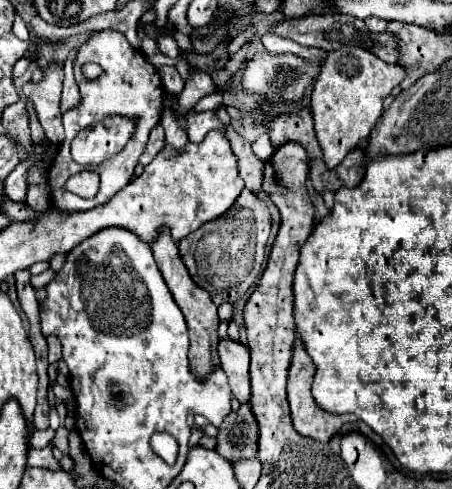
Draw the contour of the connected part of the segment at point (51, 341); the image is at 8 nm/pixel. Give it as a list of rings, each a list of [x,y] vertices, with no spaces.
[[[48,337],[48,349],[50,349],[50,353],[48,353],[50,363],[56,363],[62,359],[62,343],[58,337]]]

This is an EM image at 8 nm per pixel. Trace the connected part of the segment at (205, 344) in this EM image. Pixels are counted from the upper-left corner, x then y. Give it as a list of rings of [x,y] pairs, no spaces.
[[[164,227],[160,229],[156,241],[152,243],[152,253],[156,259],[156,265],[174,297],[174,301],[178,303],[178,307],[182,309],[184,317],[186,317],[186,325],[190,331],[190,365],[192,371],[200,377],[206,377],[212,369],[218,367],[218,315],[216,315],[216,305],[210,299],[210,293],[206,293],[206,289],[198,287],[192,277],[188,275],[188,269],[178,253],[178,245],[172,241],[170,231]]]

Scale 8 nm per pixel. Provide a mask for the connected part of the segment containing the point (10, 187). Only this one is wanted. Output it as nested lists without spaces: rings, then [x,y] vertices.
[[[24,159],[6,179],[4,179],[4,193],[12,199],[12,201],[26,201],[26,171],[32,165],[30,159]]]

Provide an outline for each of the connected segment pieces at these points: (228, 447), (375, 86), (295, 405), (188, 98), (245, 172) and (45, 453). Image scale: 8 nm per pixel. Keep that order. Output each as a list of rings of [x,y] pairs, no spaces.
[[[240,403],[238,411],[230,411],[224,421],[218,425],[218,435],[216,435],[216,447],[214,447],[224,459],[234,461],[234,459],[252,459],[258,453],[258,423],[254,417],[254,411],[250,403]]]
[[[342,45],[330,51],[322,63],[322,73],[314,83],[312,91],[312,117],[318,143],[324,151],[324,161],[332,169],[336,167],[358,143],[368,137],[376,121],[382,115],[382,101],[392,93],[394,87],[404,79],[404,67],[398,63],[386,63],[374,53],[362,47]]]
[[[296,341],[294,351],[292,351],[292,363],[288,369],[288,403],[290,403],[290,411],[292,411],[292,423],[294,423],[294,429],[302,437],[308,437],[308,439],[314,439],[320,443],[328,443],[340,431],[340,427],[344,423],[348,423],[356,417],[354,415],[330,415],[316,405],[314,397],[310,395],[310,383],[312,383],[314,373],[316,373],[316,367],[314,367],[312,359],[308,357],[306,349],[302,349],[302,343]]]
[[[180,51],[178,57],[190,67],[190,77],[186,79],[186,87],[184,87],[184,91],[180,93],[180,107],[182,107],[182,111],[176,113],[178,121],[184,125],[184,113],[186,113],[186,109],[194,107],[204,95],[214,93],[214,83],[212,83],[210,75],[208,75],[206,71],[200,71],[200,69],[194,67],[188,59],[184,59],[184,57],[182,57],[182,51]]]
[[[226,125],[224,127],[226,131],[226,137],[230,139],[232,143],[232,149],[236,151],[236,157],[238,157],[238,171],[240,171],[240,177],[244,179],[246,187],[250,191],[260,191],[260,173],[264,169],[264,161],[260,161],[254,153],[252,153],[252,147],[248,141],[244,141],[236,129],[232,125]]]
[[[52,441],[44,449],[31,448],[28,452],[28,467],[39,467],[51,471],[60,471],[59,461],[55,459],[52,452]]]

